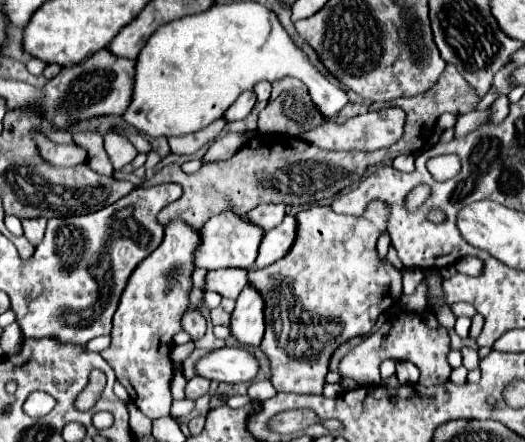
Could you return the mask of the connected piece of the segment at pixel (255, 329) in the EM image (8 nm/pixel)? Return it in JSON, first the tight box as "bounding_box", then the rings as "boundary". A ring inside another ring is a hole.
{"bounding_box":[231,285,265,345],"boundary":[[[245,285],[241,295],[237,297],[237,307],[231,315],[231,335],[237,337],[245,345],[259,345],[265,333],[265,301],[253,289],[253,285]]]}

